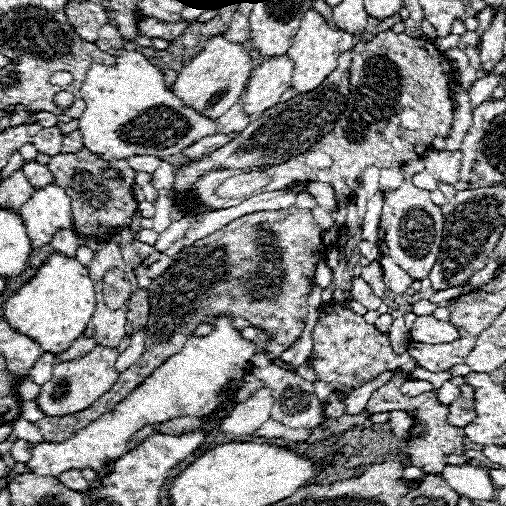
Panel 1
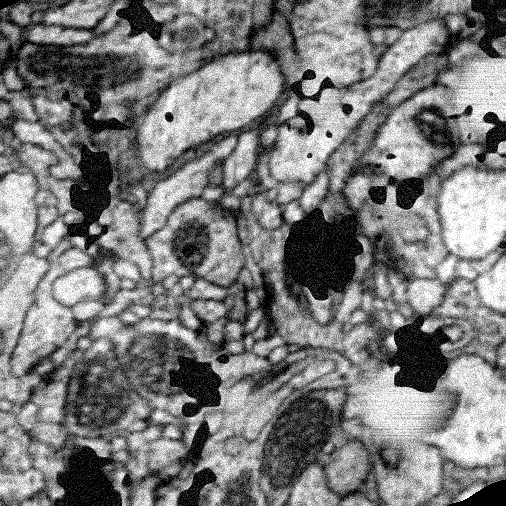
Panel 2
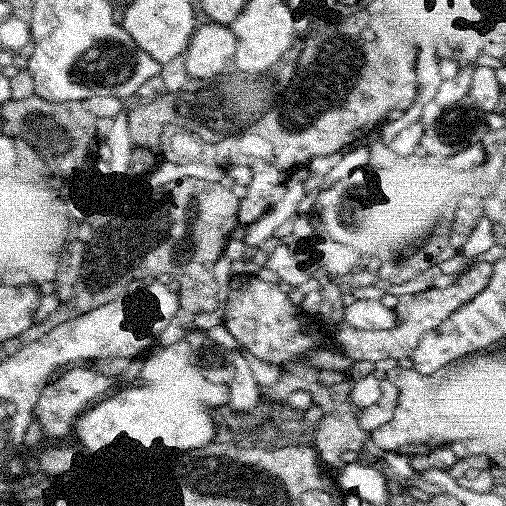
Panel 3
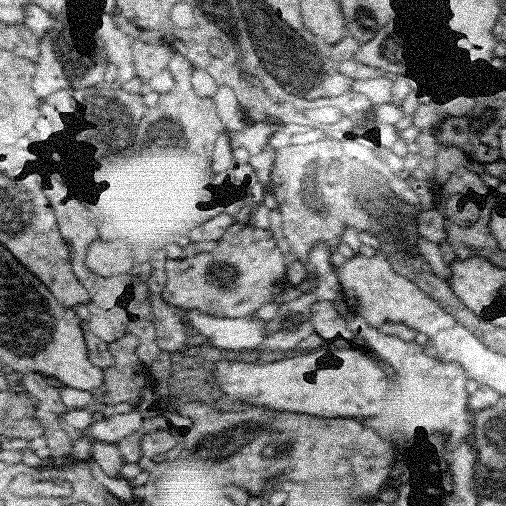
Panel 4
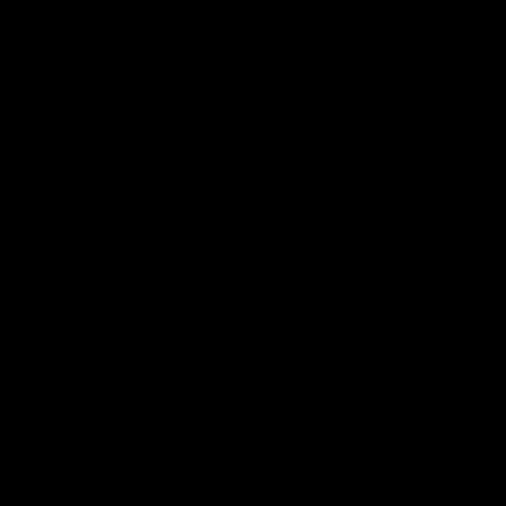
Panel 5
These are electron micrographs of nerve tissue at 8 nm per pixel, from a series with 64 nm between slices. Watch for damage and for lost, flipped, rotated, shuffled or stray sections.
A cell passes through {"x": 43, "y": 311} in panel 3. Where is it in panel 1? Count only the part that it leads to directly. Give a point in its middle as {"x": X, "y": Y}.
{"x": 138, "y": 341}

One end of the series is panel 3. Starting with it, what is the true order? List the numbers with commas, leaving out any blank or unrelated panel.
3, 1, 4, 2

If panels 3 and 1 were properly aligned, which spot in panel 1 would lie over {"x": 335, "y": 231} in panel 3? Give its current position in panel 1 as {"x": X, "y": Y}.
{"x": 399, "y": 253}

